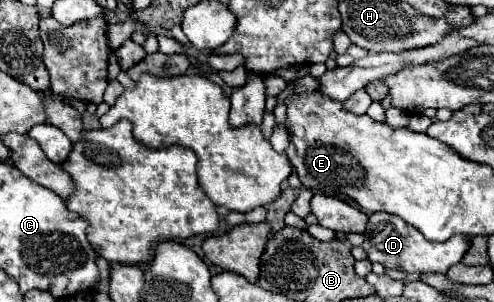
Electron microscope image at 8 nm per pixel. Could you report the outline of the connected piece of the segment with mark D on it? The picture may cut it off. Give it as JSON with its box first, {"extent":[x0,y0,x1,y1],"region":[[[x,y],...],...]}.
{"extent":[362,214,468,274],"region":[[[372,214],[366,224],[364,232],[364,244],[362,248],[368,254],[368,260],[380,262],[384,268],[400,268],[404,272],[434,272],[434,274],[446,274],[450,266],[458,264],[468,250],[468,238],[466,236],[452,236],[446,242],[430,242],[424,240],[424,236],[412,228],[410,224],[404,224],[400,216],[392,214]]]}

